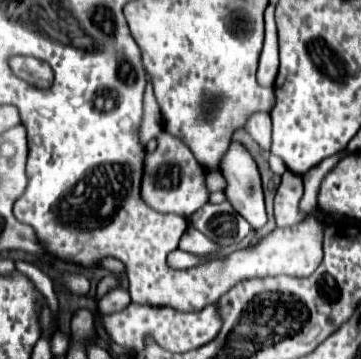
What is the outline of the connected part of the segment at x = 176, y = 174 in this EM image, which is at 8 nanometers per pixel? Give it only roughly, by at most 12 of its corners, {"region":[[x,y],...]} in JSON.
{"region":[[144,111],[140,137],[154,137],[142,185],[160,213],[190,217],[206,205],[208,173]]}

